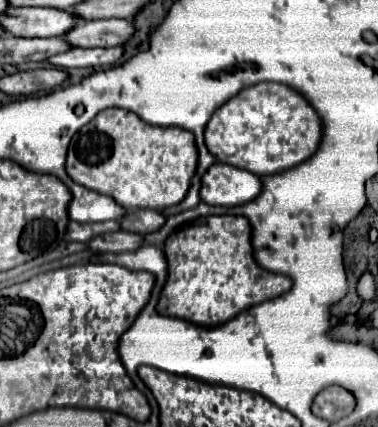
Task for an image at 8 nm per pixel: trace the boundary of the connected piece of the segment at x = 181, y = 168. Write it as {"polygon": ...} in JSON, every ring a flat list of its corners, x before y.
{"polygon":[[122,108,102,110,92,122,82,126,68,148,66,172,68,176,96,192,112,196,124,208,154,208,164,210,168,206,180,204,190,190,190,180,198,166,198,148,194,134,178,126,152,126,138,118,134,112]]}

